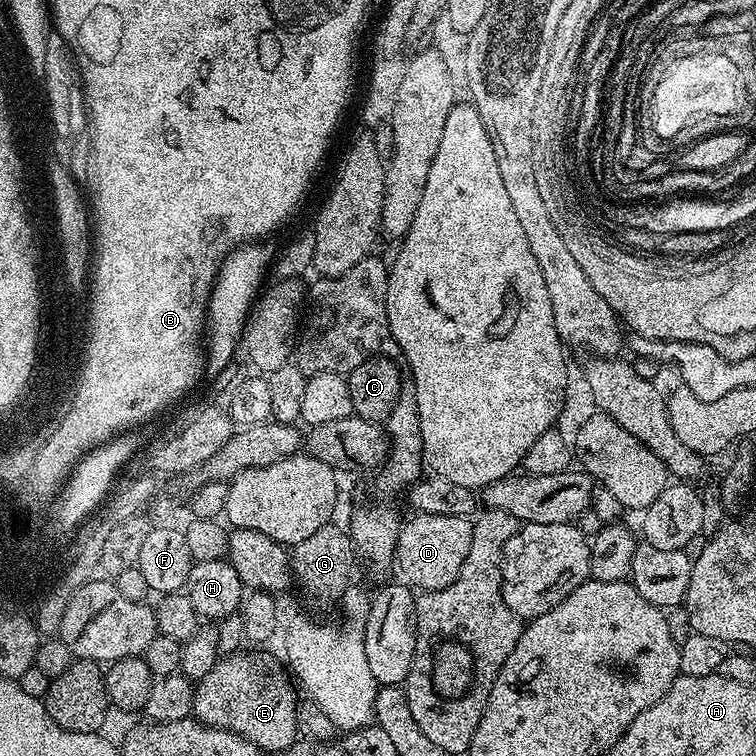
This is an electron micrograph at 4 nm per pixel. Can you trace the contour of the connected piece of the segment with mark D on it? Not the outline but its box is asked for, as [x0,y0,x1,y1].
[395,514,472,592]

